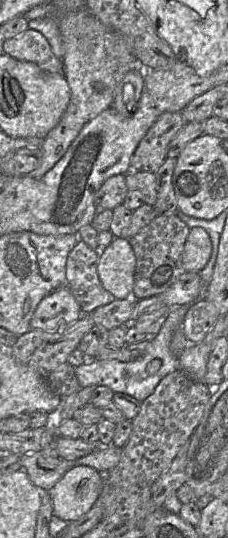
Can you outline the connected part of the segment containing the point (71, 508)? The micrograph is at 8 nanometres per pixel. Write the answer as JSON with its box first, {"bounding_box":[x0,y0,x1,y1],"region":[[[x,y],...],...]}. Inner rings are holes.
{"bounding_box":[49,465,103,522],"region":[[[86,465],[69,469],[49,491],[53,515],[71,522],[87,513],[100,496],[103,474]]]}

